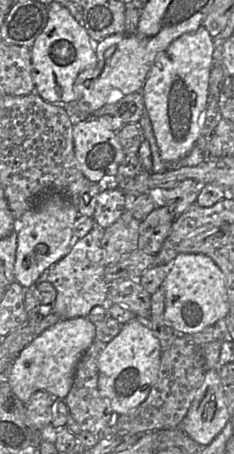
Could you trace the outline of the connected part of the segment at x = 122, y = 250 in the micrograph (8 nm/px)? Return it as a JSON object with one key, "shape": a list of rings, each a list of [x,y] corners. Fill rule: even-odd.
{"shape":[[[125,209],[120,218],[105,229],[101,248],[103,262],[106,266],[138,249],[140,223],[129,210]]]}

